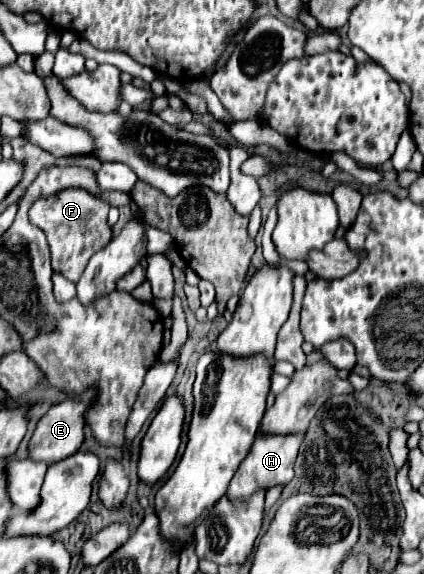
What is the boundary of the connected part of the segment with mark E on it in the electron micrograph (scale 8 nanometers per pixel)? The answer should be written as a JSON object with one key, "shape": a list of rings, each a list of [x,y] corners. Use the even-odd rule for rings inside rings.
{"shape":[[[69,398],[61,404],[55,404],[47,410],[47,414],[37,422],[35,432],[29,440],[29,456],[43,464],[55,464],[71,454],[75,454],[83,442],[83,402],[79,398]]]}

